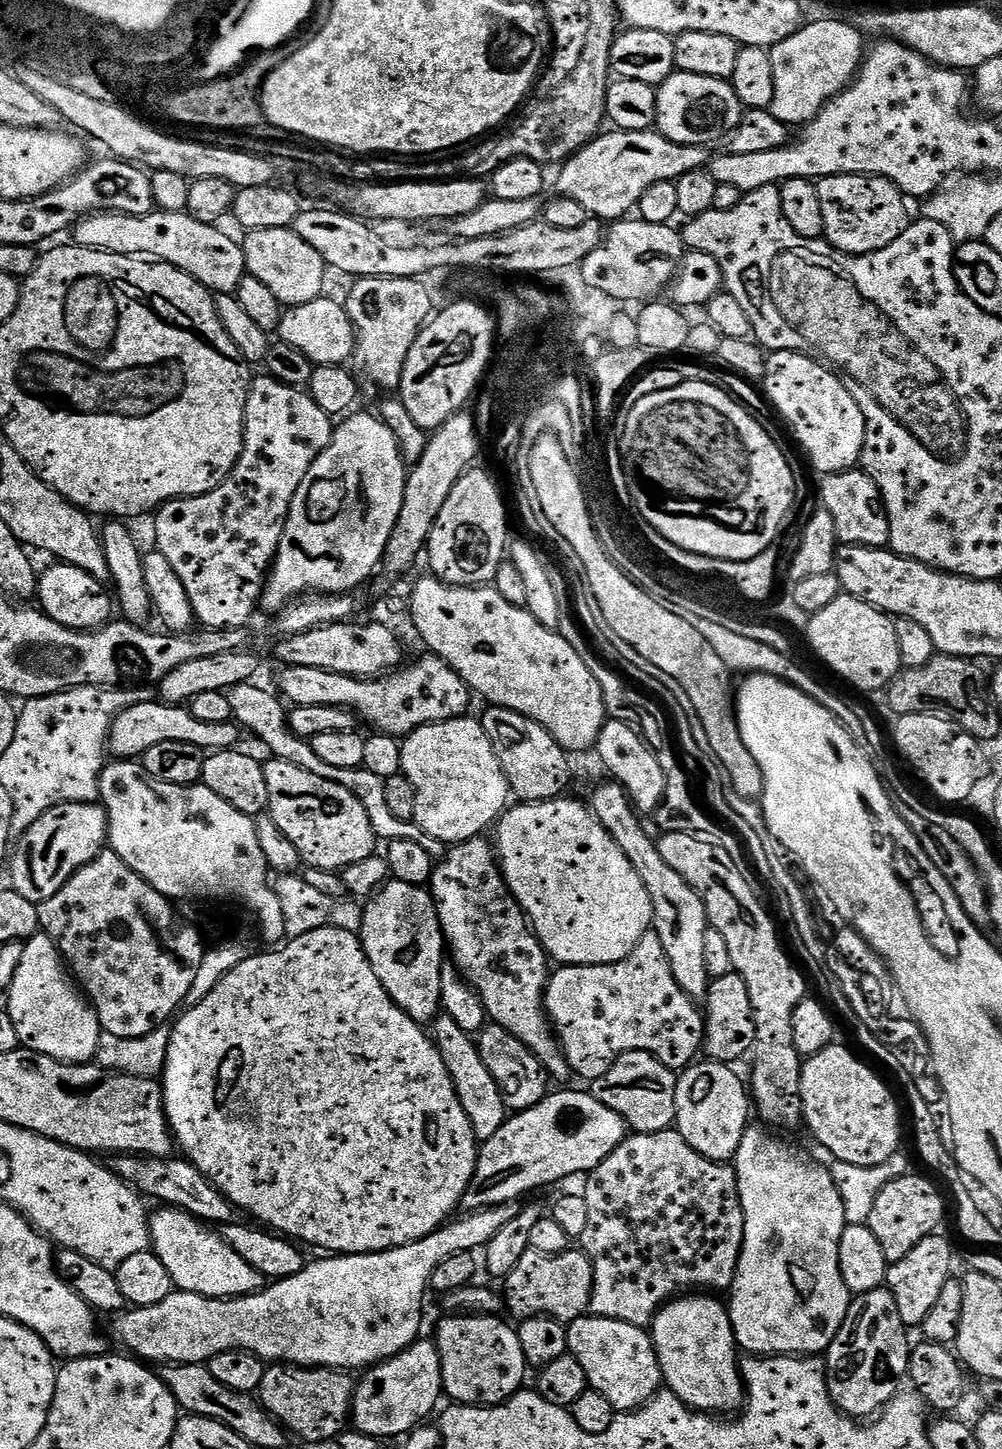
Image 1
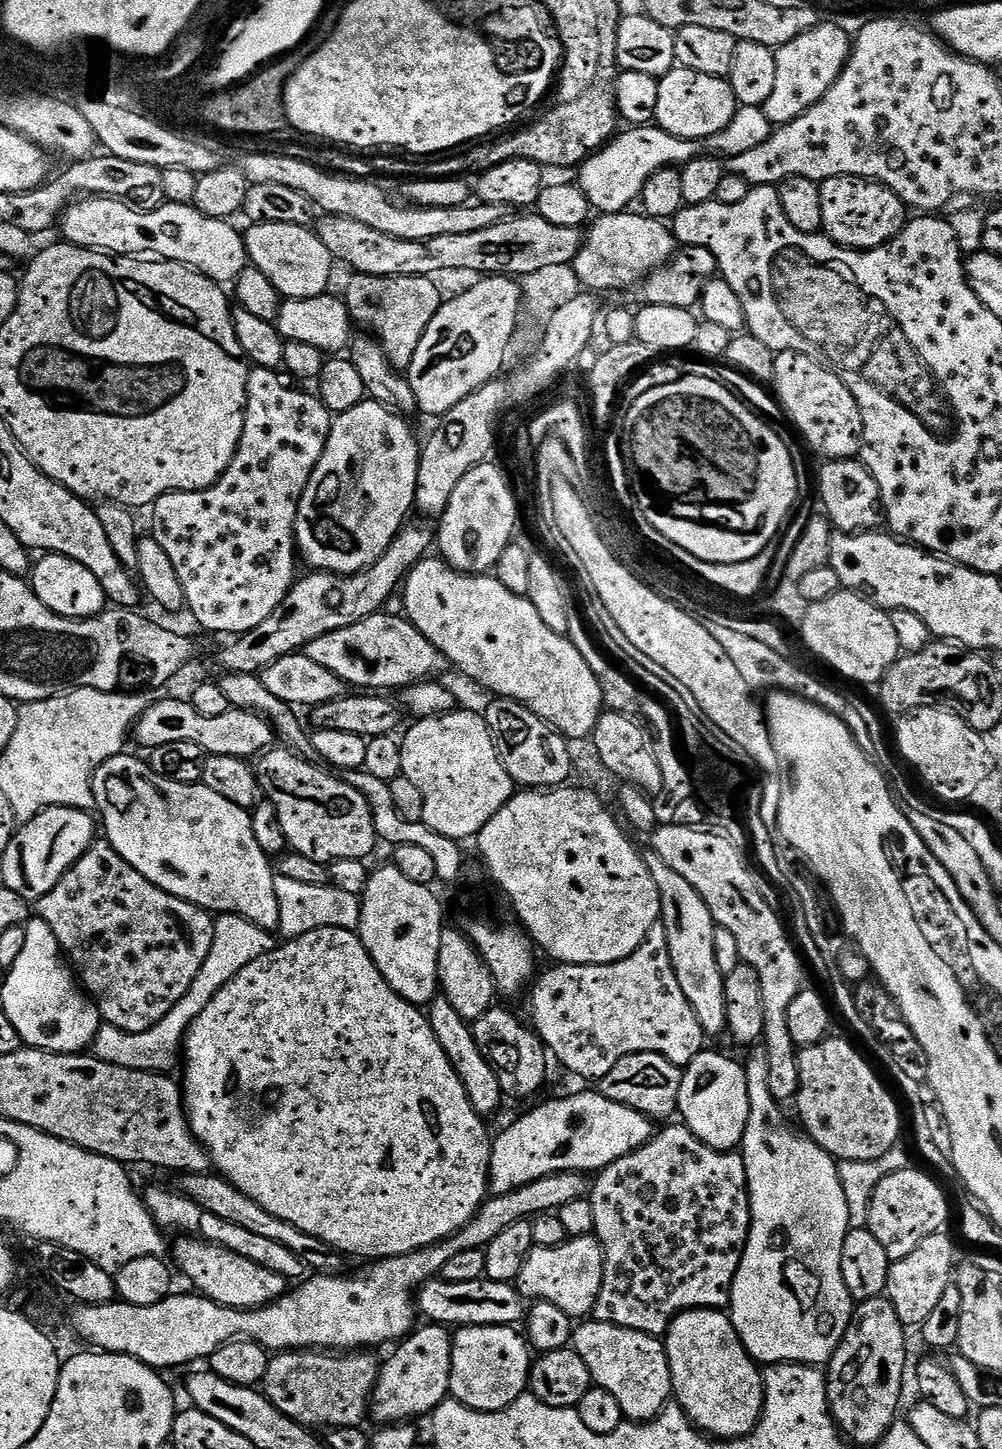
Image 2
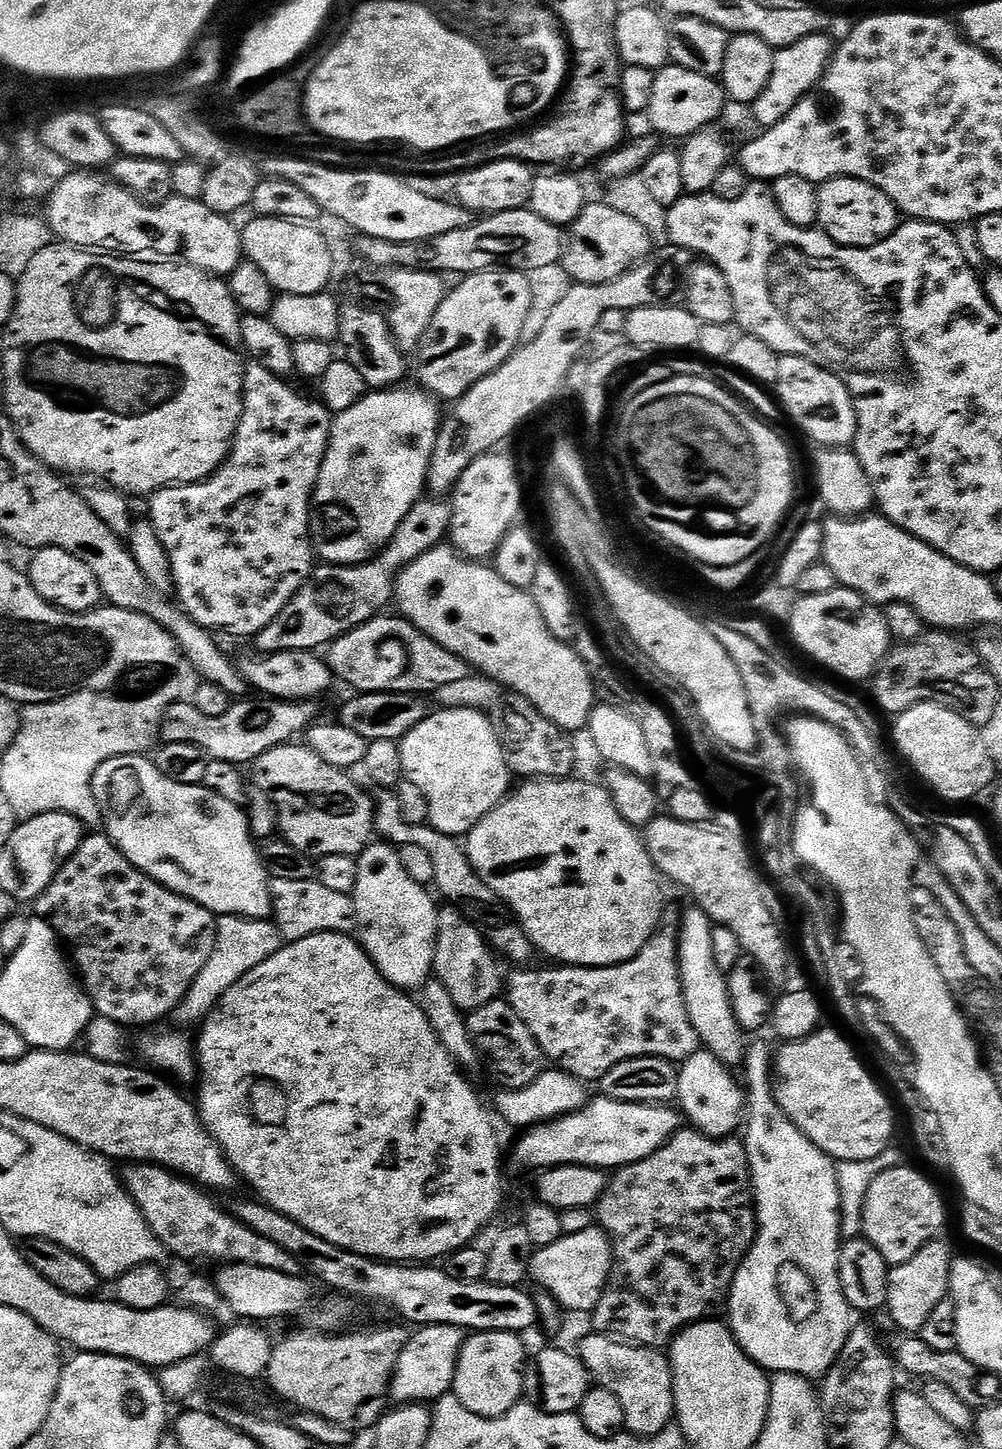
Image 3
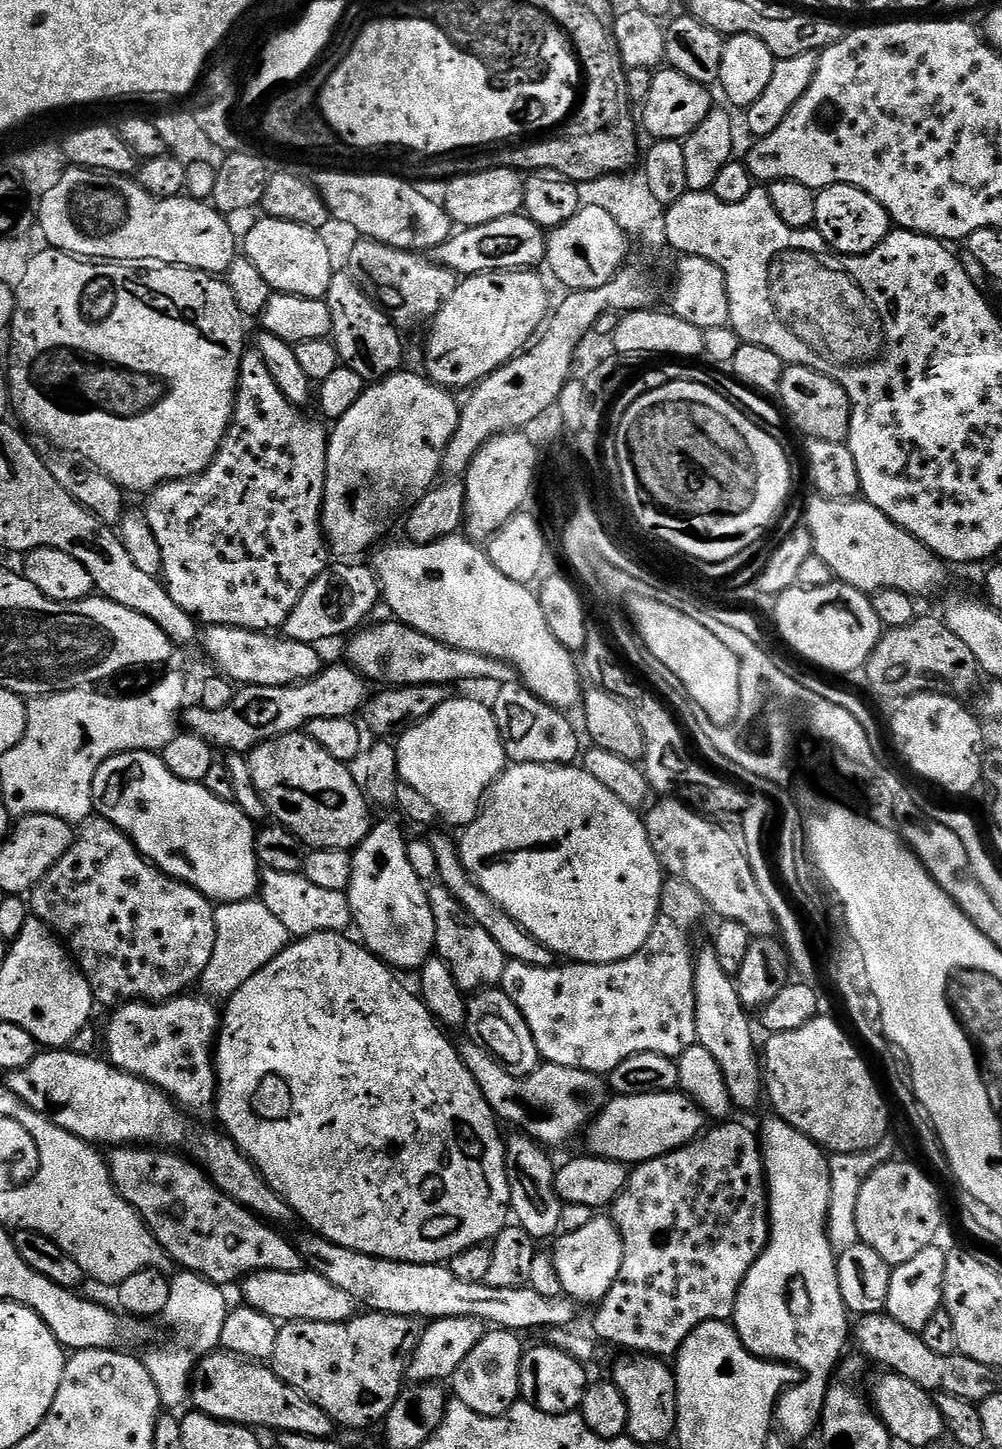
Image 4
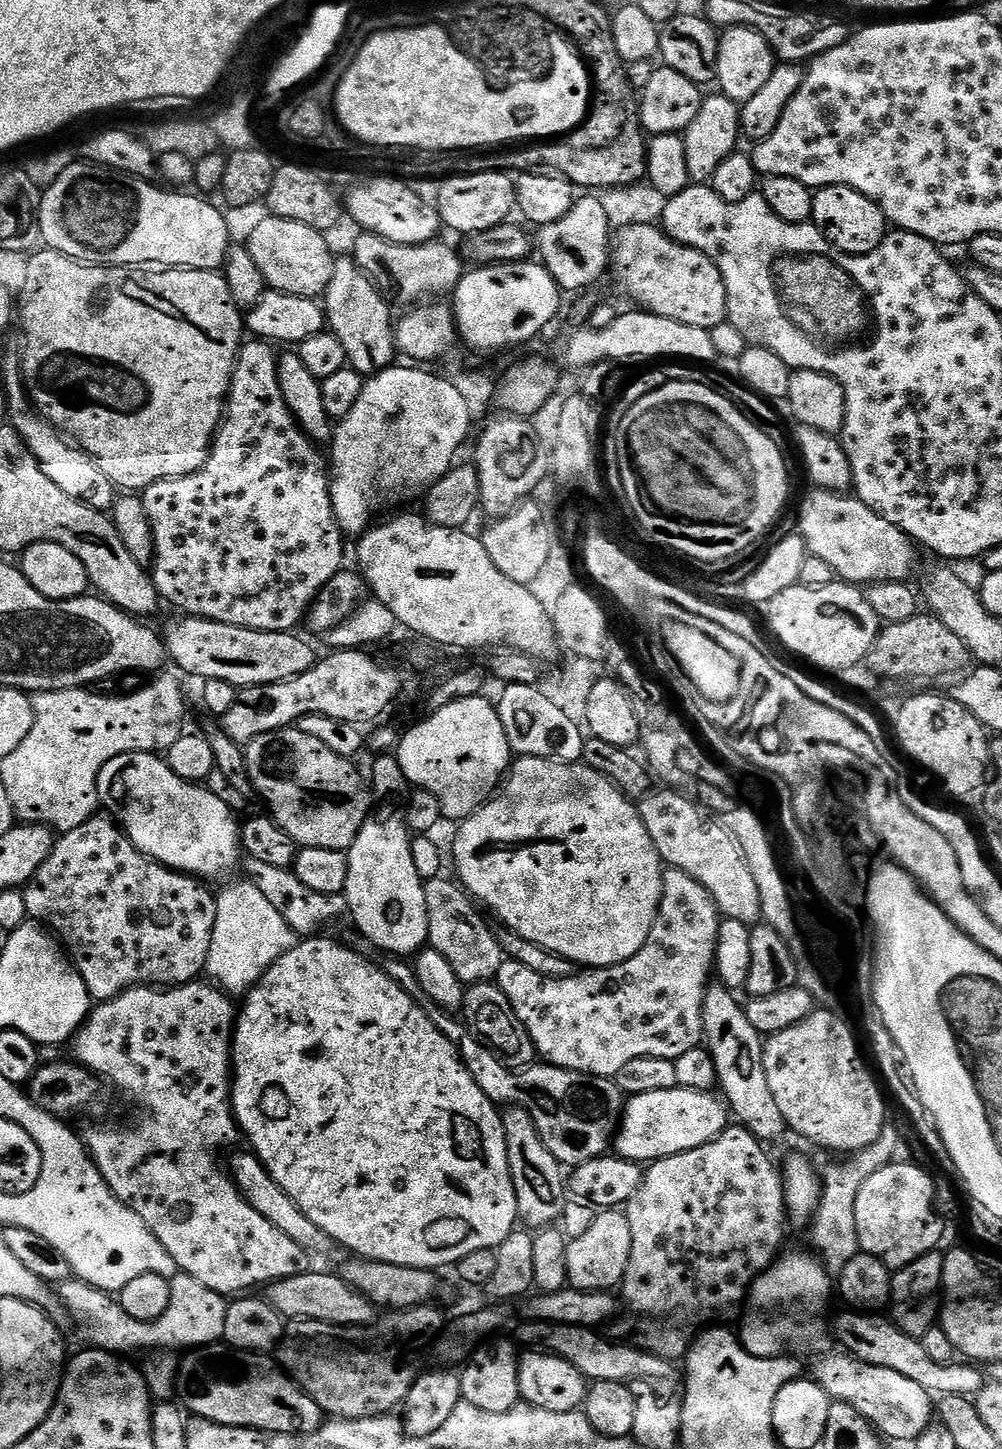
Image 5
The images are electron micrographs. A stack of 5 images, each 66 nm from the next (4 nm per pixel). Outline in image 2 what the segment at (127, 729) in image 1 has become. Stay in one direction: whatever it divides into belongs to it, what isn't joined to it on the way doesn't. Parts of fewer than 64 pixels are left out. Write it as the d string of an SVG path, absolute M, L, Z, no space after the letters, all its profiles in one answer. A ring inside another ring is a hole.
M187 699L160 700L157 704L156 701L149 703L147 711L136 721L134 740L137 740L145 750L158 746L171 746L174 742L194 742L194 746L198 746L208 756L229 756L243 760L259 757L269 751L274 744L274 729L260 713L247 708L229 708L226 714L218 714L218 718L205 718L202 714L198 714L198 710L194 710L194 706Z

